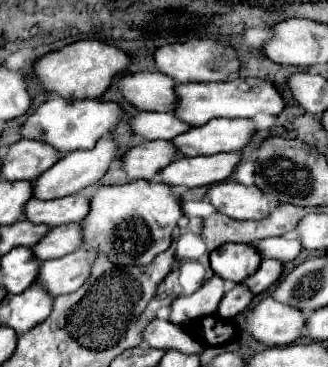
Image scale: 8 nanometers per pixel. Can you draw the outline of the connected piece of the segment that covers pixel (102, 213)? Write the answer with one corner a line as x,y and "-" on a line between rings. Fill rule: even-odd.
136,180
120,186
100,186
90,198
88,216
80,222
84,228
82,244
112,264
144,266
170,248
172,230
180,218
180,200
162,182

